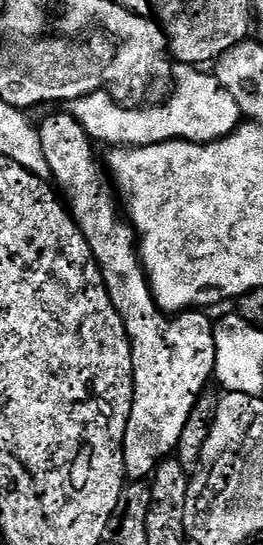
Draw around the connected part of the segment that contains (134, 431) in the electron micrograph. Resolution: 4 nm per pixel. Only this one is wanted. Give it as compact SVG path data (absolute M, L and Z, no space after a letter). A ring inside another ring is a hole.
M71 112L50 114L44 122L39 122L38 132L46 163L50 163L51 180L88 241L106 291L132 344L134 391L124 436L124 471L129 478L148 479L161 461L175 454L182 427L186 427L190 411L194 411L194 403L209 388L208 380L209 383L213 380L213 322L203 311L169 315L157 307L152 288L148 285L148 274L144 272L140 260L136 231L122 220L117 206L116 210L114 206L100 201L100 197L107 195L108 189L110 193L106 169L101 158L100 161L96 158L97 146L87 131L72 118Z

